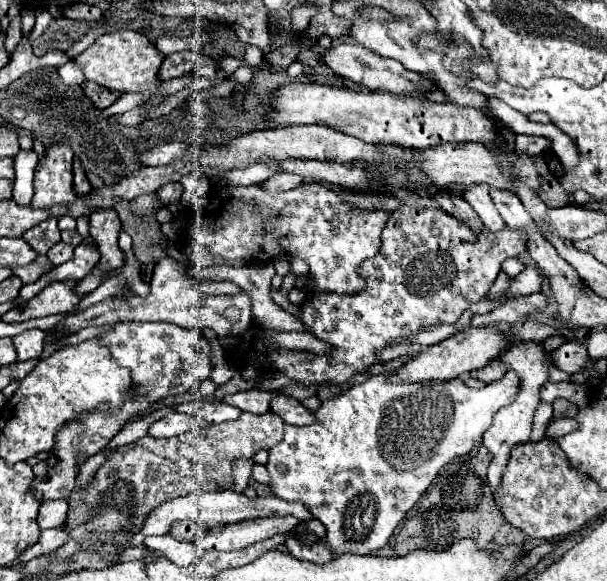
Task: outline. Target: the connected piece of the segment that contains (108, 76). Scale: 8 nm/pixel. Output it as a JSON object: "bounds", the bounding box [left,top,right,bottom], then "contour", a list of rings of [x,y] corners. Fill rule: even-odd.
{"bounds":[73,29,165,93],"contour":[[[119,29],[119,31],[101,35],[87,51],[77,55],[73,59],[73,63],[85,73],[87,81],[93,81],[109,91],[157,93],[159,87],[163,85],[163,81],[157,77],[163,59],[165,59],[165,55],[143,33]]]}

